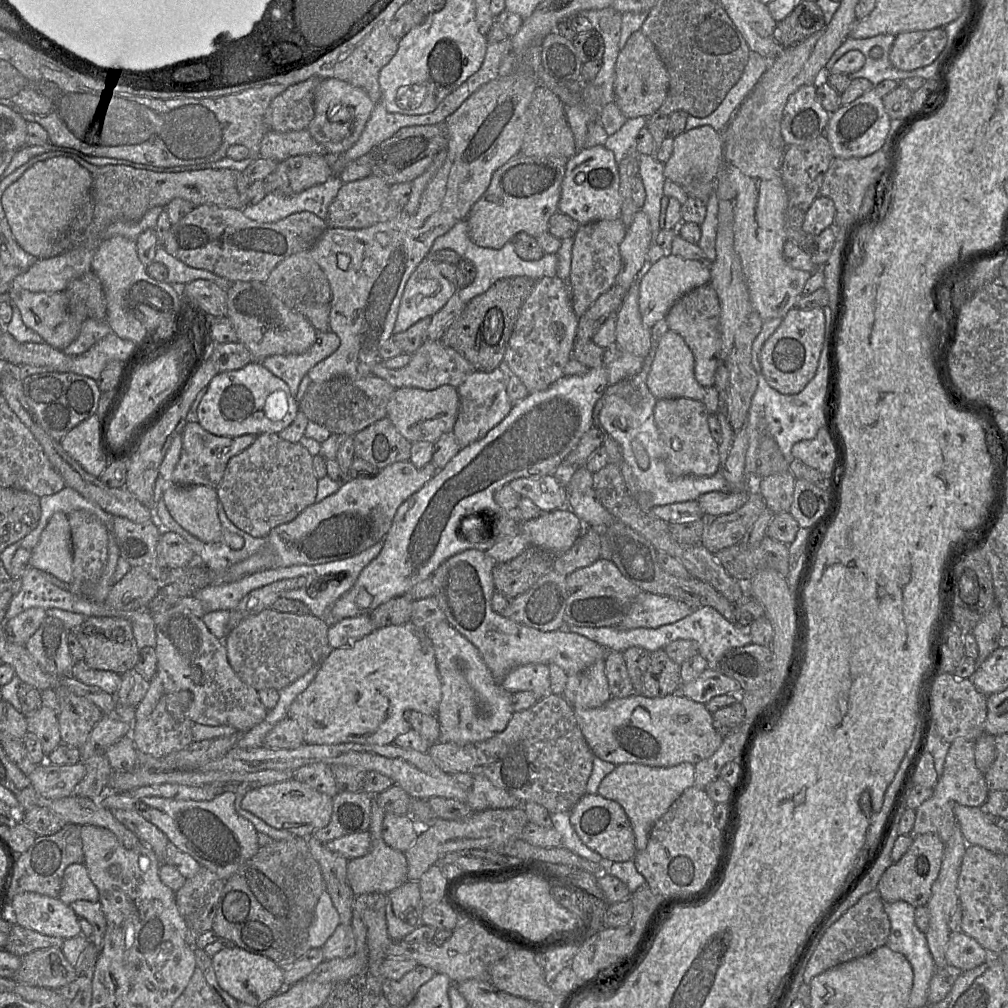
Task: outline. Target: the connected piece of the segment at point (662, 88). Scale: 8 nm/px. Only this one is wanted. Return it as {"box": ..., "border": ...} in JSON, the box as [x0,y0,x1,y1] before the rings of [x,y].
{"box":[614,30,669,118],"border":[[[640,30],[634,32],[620,50],[615,64],[614,102],[627,118],[650,117],[663,104],[669,89],[669,75],[651,42]]]}

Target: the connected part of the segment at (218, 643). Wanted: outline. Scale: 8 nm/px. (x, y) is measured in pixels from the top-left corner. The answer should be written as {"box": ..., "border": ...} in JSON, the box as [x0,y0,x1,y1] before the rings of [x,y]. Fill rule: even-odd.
{"box":[151,604,268,733],"border":[[[176,604],[161,611],[153,611],[151,614],[156,632],[156,675],[162,680],[164,694],[188,690],[193,695],[193,700],[185,712],[185,717],[202,725],[230,725],[242,733],[251,730],[265,719],[268,710],[260,701],[258,691],[237,676],[229,664],[224,640],[216,638],[202,618],[195,616],[187,608]]]}

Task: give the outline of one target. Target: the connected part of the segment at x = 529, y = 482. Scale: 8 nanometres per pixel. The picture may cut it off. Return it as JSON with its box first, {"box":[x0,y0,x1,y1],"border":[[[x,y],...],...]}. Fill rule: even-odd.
{"box":[508,474,568,512],"border":[[[553,474],[539,479],[517,478],[508,485],[522,497],[531,499],[542,512],[567,508],[568,491]]]}

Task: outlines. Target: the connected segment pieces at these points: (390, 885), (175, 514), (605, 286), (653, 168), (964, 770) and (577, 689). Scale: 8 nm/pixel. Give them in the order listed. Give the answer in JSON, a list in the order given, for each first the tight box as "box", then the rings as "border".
[{"box":[347,796,408,896],"border":[[[372,796],[371,821],[368,829],[371,836],[370,850],[363,857],[349,860],[347,868],[347,883],[355,896],[369,893],[388,894],[408,881],[408,864],[405,853],[391,848],[383,839],[384,815],[383,809],[377,803],[376,796]]]},{"box":[162,483,244,550],"border":[[[168,483],[163,491],[162,499],[173,519],[187,532],[207,543],[223,540],[230,548],[239,550],[244,539],[228,530],[223,530],[218,517],[219,499],[216,489],[205,485],[179,486]]]},{"box":[567,219,626,318],"border":[[[621,219],[599,220],[579,227],[574,237],[571,270],[567,281],[572,307],[579,318],[615,284],[621,269],[620,245],[625,233],[626,227]]]},{"box":[638,154,666,244],"border":[[[638,154],[639,171],[638,177],[642,179],[646,198],[642,211],[647,215],[651,228],[651,244],[659,234],[661,199],[664,196],[663,187],[666,180],[663,170],[664,164],[657,160],[654,155]]]},{"box":[911,739,988,846],"border":[[[957,739],[950,744],[944,769],[933,788],[933,795],[916,809],[916,819],[911,834],[936,834],[945,846],[955,827],[960,827],[954,815],[954,805],[980,807],[987,801],[988,789],[985,776],[975,764],[974,742],[974,740]]]},{"box":[563,659,610,709],"border":[[[605,659],[596,661],[584,671],[568,675],[563,696],[573,709],[598,708],[610,700]]]}]

